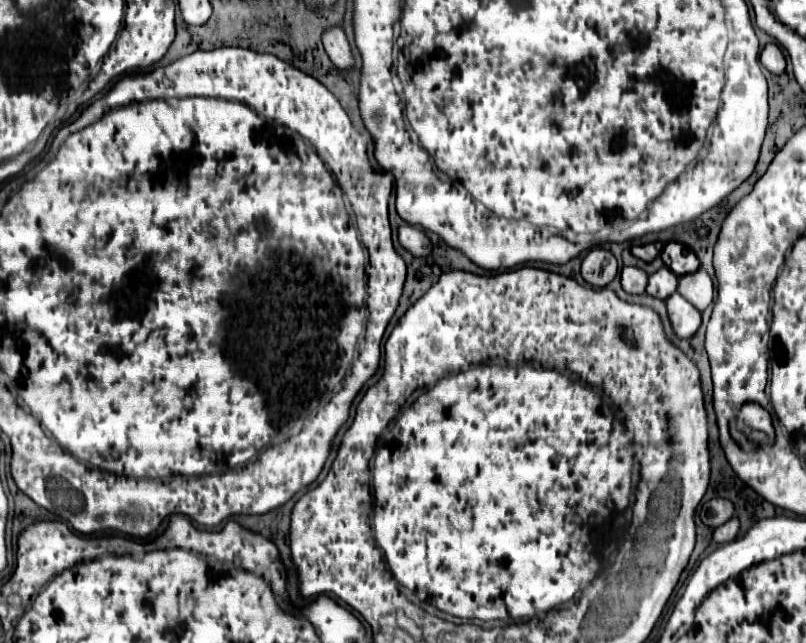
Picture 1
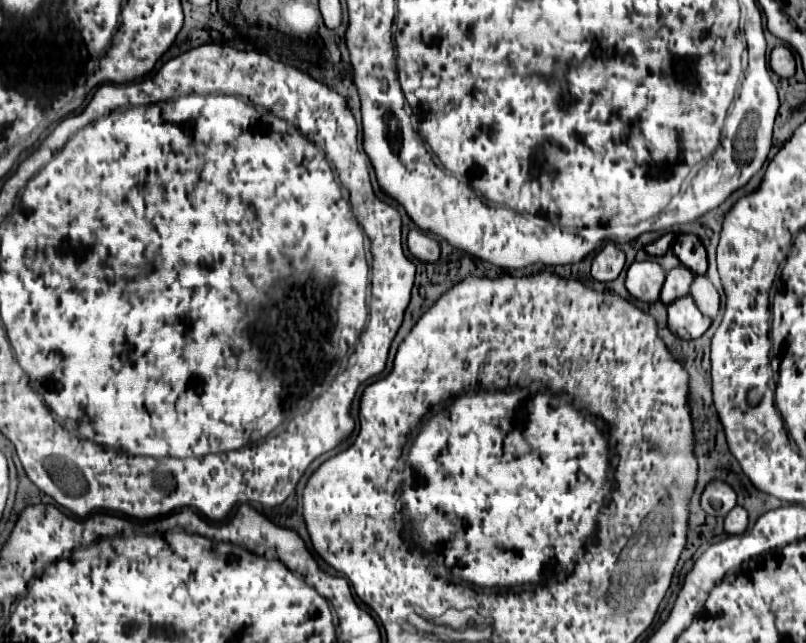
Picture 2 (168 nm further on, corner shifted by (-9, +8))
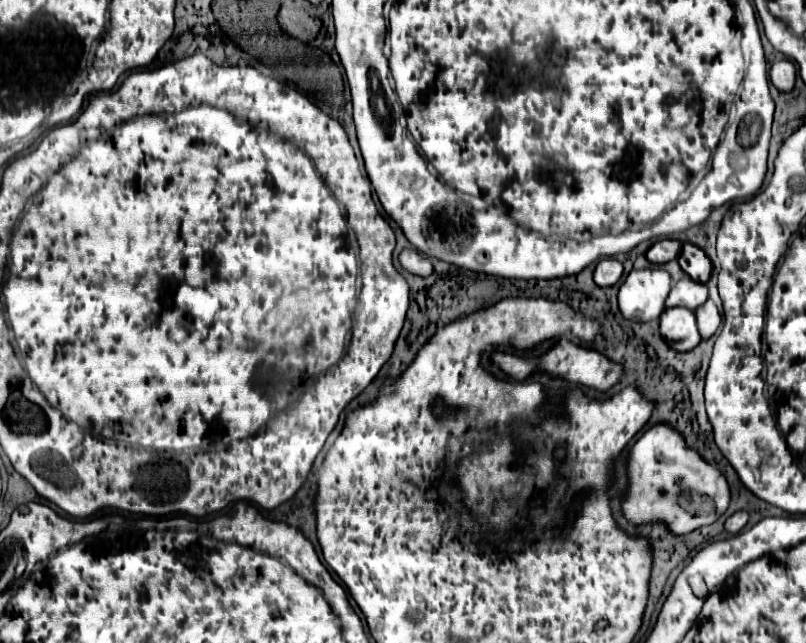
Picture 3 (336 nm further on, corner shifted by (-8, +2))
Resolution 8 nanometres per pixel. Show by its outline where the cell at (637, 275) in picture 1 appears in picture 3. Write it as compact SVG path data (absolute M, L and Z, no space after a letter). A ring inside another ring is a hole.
M662 268L632 270L618 292L618 304L624 318L650 322L660 318L670 292L670 274Z

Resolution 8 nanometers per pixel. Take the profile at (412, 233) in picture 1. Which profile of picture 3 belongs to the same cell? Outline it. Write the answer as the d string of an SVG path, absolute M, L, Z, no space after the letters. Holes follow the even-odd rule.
M402 250L400 256L400 266L404 270L408 270L410 274L416 274L416 276L430 276L432 274L432 262L420 254L418 250Z

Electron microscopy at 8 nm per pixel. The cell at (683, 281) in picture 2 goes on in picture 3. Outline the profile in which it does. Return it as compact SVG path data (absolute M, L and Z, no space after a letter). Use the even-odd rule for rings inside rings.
M684 276L680 282L676 282L670 290L670 296L666 300L666 306L682 306L688 310L696 310L708 300L708 286L702 282L692 282L692 278Z

